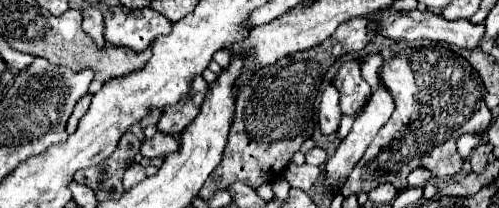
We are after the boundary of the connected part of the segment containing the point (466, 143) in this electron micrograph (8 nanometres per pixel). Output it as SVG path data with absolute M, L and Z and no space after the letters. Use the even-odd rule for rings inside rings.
M465 133L459 137L457 141L457 151L461 157L469 157L469 153L481 143L481 137L483 133Z

